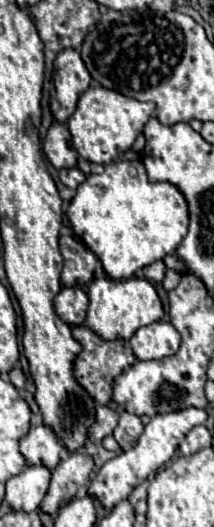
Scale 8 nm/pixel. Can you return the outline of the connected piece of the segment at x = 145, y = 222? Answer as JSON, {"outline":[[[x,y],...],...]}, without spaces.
{"outline":[[[115,161],[105,165],[101,175],[89,175],[85,183],[77,187],[77,195],[67,209],[67,217],[75,235],[101,259],[103,269],[111,279],[129,279],[149,263],[155,263],[165,255],[173,255],[181,239],[187,235],[189,225],[187,203],[181,191],[177,191],[173,183],[151,183],[141,161]]]}

